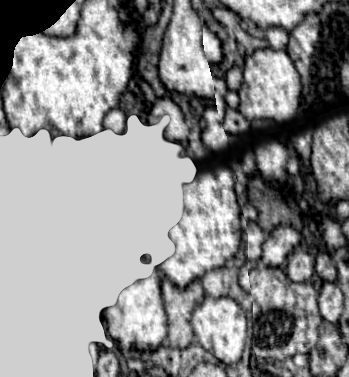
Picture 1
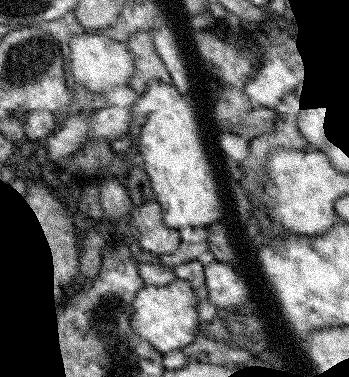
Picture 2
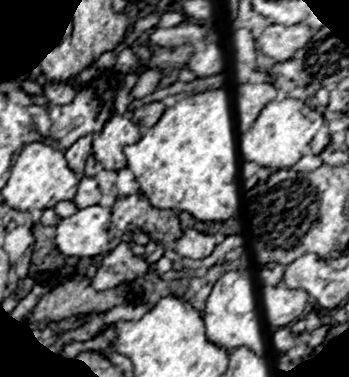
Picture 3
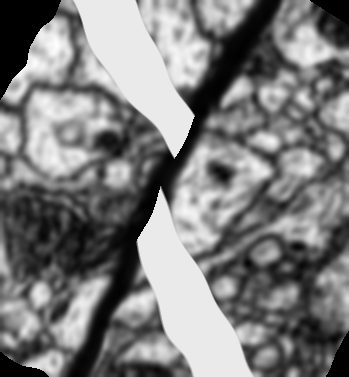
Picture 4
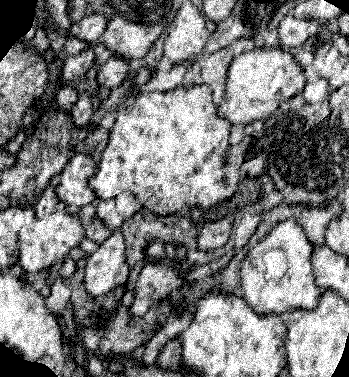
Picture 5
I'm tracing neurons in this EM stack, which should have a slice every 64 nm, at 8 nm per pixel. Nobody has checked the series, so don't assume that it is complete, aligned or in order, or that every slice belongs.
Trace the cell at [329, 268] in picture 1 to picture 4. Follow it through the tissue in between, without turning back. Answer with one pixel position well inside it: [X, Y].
[267, 360]

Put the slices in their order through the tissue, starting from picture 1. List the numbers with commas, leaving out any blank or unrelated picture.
1, 2, 3, 5, 4

